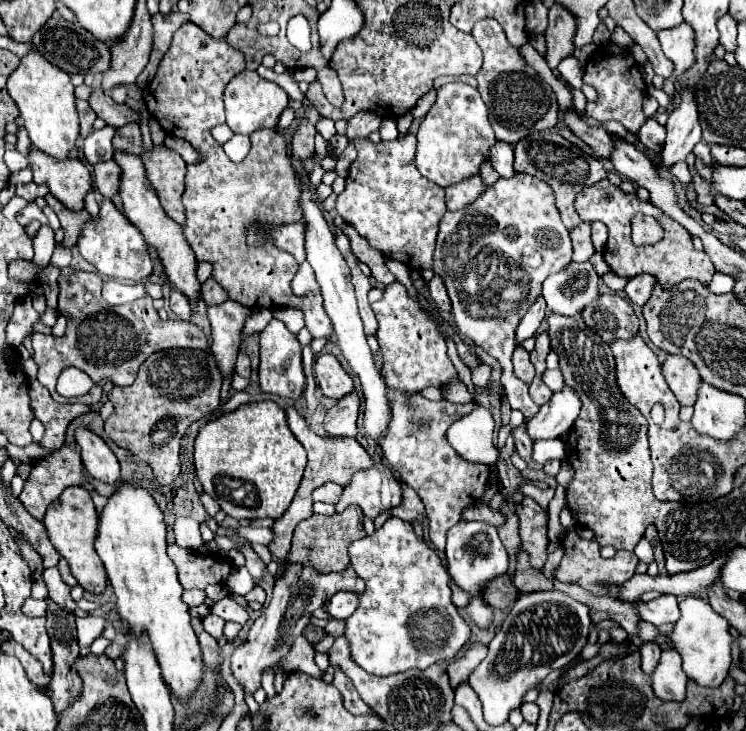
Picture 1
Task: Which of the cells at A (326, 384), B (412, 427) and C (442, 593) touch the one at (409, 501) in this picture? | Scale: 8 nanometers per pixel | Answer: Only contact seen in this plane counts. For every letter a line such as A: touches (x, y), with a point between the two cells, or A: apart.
A: apart
B: touches (416, 494)
C: touches (395, 517)

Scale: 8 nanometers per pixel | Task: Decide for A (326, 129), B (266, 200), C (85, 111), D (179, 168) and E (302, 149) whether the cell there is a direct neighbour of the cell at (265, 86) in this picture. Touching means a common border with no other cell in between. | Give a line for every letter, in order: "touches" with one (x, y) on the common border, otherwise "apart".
A: apart
B: touches (223, 94)
C: apart
D: apart
E: apart

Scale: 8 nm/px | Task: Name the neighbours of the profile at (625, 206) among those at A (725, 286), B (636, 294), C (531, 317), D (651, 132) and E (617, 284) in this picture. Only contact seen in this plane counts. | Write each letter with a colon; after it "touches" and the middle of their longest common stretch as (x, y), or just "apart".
A: touches (711, 279)
B: touches (645, 273)
C: apart
D: apart
E: touches (619, 275)

